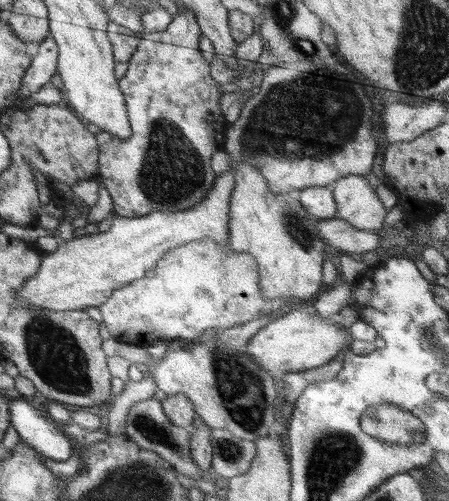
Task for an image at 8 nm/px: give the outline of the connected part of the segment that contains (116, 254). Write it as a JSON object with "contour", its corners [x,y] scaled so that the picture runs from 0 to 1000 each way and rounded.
{"contour":[[[506,339],[481,355],[452,403],[425,419],[372,427],[336,423],[305,435],[274,435],[247,423],[252,449],[238,463],[167,473],[131,485],[116,505],[94,505],[87,539],[38,581],[40,605],[129,621],[223,613],[261,577],[318,557],[323,541],[341,537],[374,499],[454,475],[499,487],[508,479],[510,397],[523,365],[521,339]]]}

